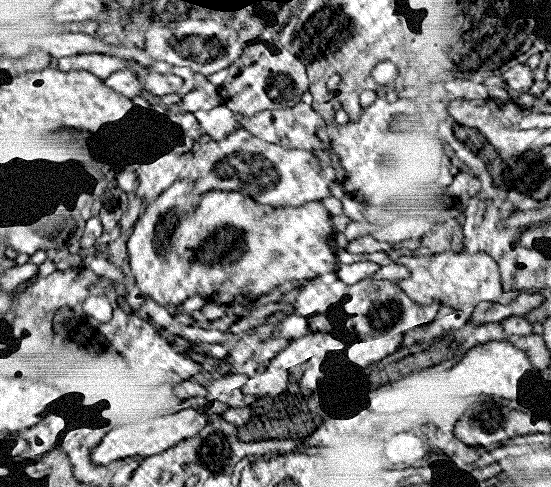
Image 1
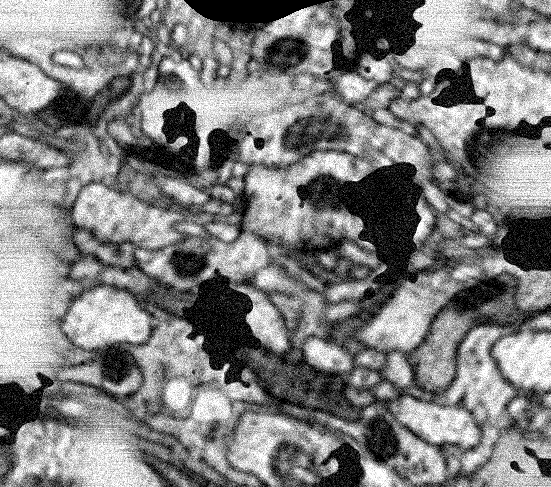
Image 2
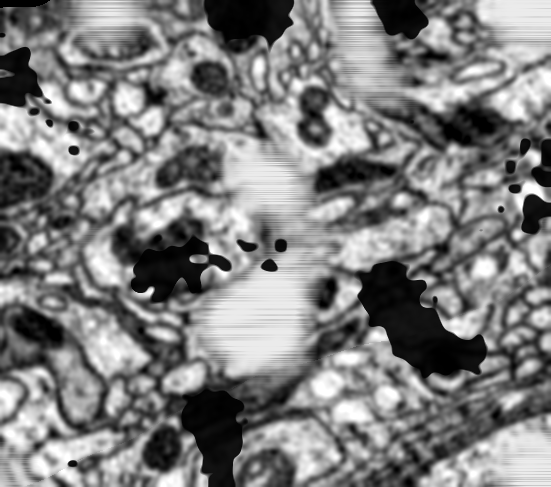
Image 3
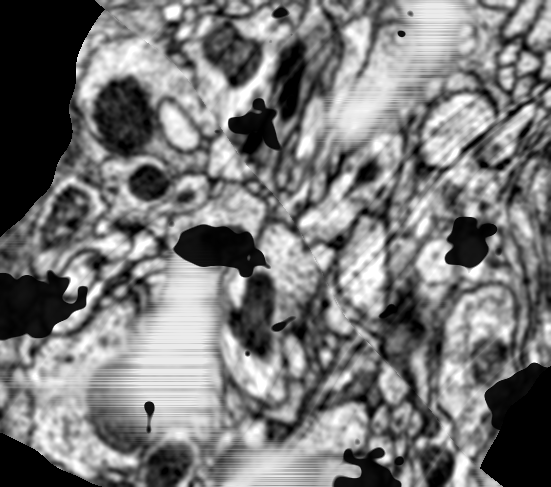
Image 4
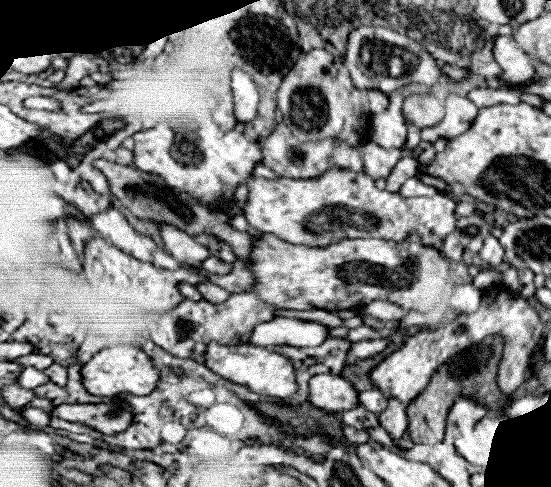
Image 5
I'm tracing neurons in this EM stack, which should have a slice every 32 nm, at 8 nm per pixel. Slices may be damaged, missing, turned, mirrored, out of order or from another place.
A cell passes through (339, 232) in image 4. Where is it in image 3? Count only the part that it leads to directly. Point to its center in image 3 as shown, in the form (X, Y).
(319, 293)

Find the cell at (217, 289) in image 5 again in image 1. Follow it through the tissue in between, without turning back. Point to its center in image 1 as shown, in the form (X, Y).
(352, 274)

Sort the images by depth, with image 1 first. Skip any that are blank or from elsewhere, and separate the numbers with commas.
1, 2, 3, 5, 4

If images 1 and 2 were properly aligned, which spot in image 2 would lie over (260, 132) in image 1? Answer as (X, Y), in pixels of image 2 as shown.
(305, 95)

